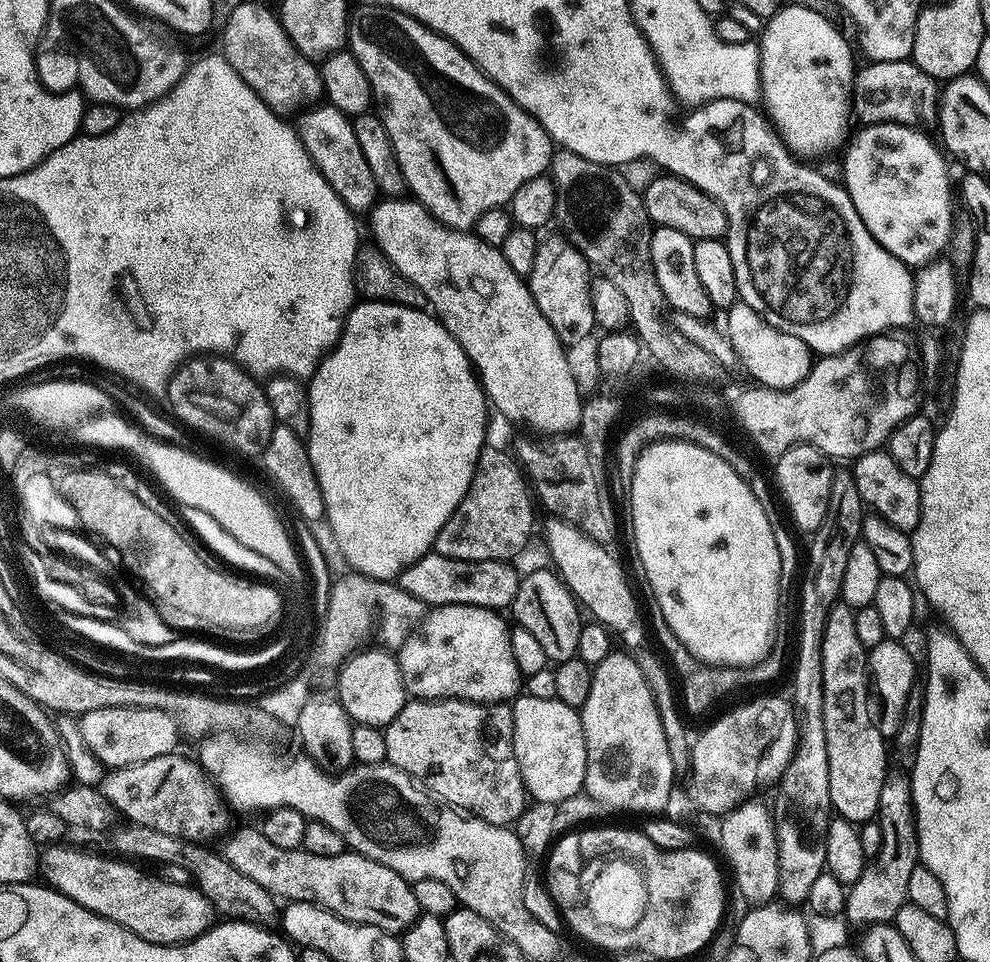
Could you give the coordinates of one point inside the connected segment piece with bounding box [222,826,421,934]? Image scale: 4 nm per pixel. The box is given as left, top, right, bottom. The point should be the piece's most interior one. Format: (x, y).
(356, 888)

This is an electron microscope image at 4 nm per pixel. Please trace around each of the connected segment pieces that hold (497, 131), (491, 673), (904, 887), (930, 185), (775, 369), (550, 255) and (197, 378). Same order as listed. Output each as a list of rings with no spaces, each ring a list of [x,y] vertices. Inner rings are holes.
[[[379,2],[364,4],[361,8],[353,7],[348,17],[348,43],[346,48],[354,58],[358,58],[358,66],[362,66],[362,74],[366,74],[373,101],[378,105],[379,118],[384,123],[384,129],[392,143],[392,149],[396,155],[398,166],[402,170],[402,178],[407,191],[435,220],[445,224],[447,228],[453,230],[475,229],[478,218],[483,212],[491,208],[505,207],[524,183],[530,182],[531,179],[543,177],[549,171],[554,145],[544,127],[526,110],[519,108],[467,54],[458,50],[456,44],[451,44],[446,37],[439,36],[426,25],[419,24],[412,16],[393,8],[384,8]]]
[[[447,604],[432,608],[421,620],[420,627],[398,649],[407,695],[426,700],[473,700],[475,704],[511,701],[521,691],[522,677],[518,662],[514,662],[514,652],[510,650],[510,624],[500,616],[503,615],[497,609],[482,606]]]
[[[889,778],[882,786],[882,798],[878,798],[876,811],[882,830],[882,846],[878,854],[867,861],[862,878],[847,889],[848,901],[842,913],[843,919],[864,926],[887,925],[895,921],[899,908],[908,903],[910,874],[920,863],[916,811],[912,805],[912,790],[907,779]]]
[[[870,124],[859,130],[857,136],[855,133],[847,141],[842,155],[842,186],[854,202],[858,218],[887,252],[913,270],[941,259],[952,240],[952,196],[954,200],[954,180],[952,184],[949,161],[941,145],[935,139],[932,141],[927,131],[905,124]]]
[[[737,302],[727,309],[728,328],[726,335],[736,351],[739,365],[748,370],[757,385],[766,388],[793,388],[808,376],[814,363],[814,353],[802,342],[802,338],[794,338],[794,334],[782,334],[762,314],[750,310],[743,302]]]
[[[567,239],[548,240],[536,249],[532,273],[526,277],[528,289],[532,291],[538,310],[554,326],[561,344],[571,346],[584,340],[597,327],[594,310],[590,302],[588,286],[590,283],[590,265],[584,255]]]
[[[196,354],[184,361],[168,383],[166,400],[172,403],[175,419],[181,425],[197,428],[248,456],[259,457],[265,446],[270,442],[270,434],[274,427],[270,402],[266,398],[261,381],[253,376],[248,369],[236,363],[224,354]]]

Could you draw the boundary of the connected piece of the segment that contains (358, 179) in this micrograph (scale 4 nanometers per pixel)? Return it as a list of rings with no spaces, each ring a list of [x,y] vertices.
[[[327,102],[309,106],[295,117],[294,127],[300,135],[302,146],[306,146],[306,154],[314,162],[314,166],[330,182],[334,194],[342,198],[342,202],[353,214],[367,213],[378,203],[378,189],[374,182],[374,174],[370,174],[370,165],[362,155],[358,146],[358,137],[354,134],[354,126],[349,116]]]

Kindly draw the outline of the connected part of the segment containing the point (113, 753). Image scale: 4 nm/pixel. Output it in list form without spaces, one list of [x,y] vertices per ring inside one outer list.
[[[107,708],[106,710],[90,710],[78,720],[82,730],[82,738],[86,738],[86,746],[96,755],[97,760],[104,765],[105,769],[125,768],[131,764],[150,762],[150,758],[165,756],[176,752],[176,743],[182,740],[180,725],[175,717],[166,710],[157,708]]]

